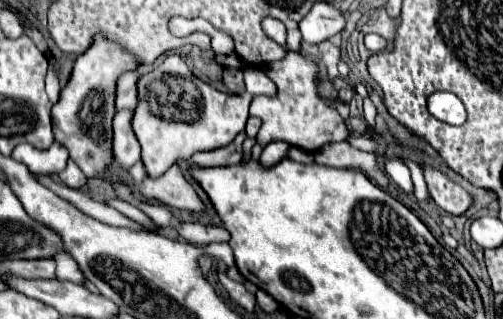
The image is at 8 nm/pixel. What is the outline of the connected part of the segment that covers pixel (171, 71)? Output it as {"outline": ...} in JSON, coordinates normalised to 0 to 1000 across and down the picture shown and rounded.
{"outline":[[[340,166],[308,223],[272,254],[272,335],[264,348],[264,417],[280,455],[280,505],[296,555],[324,549],[352,498],[372,498],[392,473],[419,473],[455,455],[487,404],[491,348],[503,298],[547,298],[551,273],[521,216],[485,219],[487,292],[447,298],[392,248],[368,191]]]}

